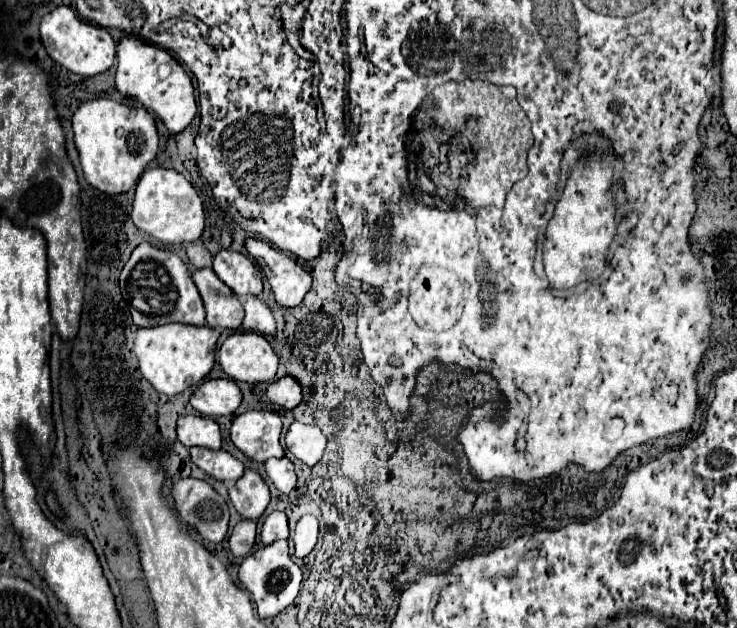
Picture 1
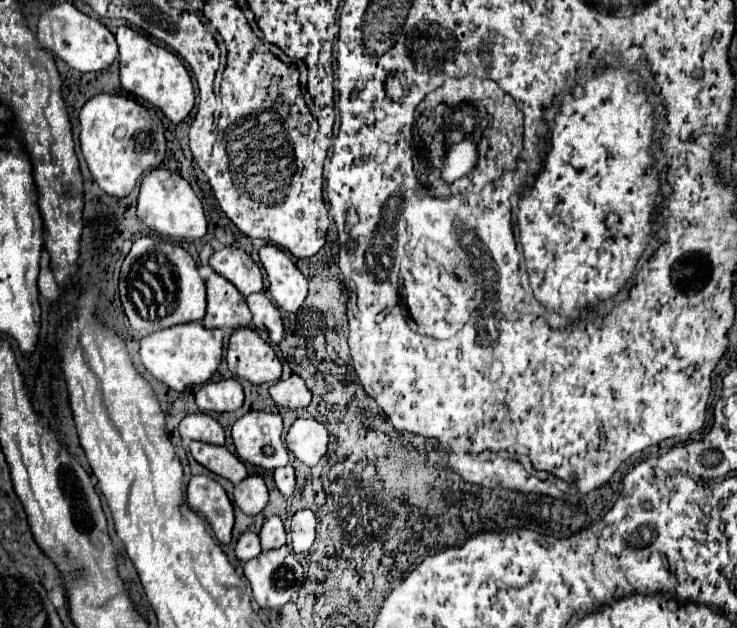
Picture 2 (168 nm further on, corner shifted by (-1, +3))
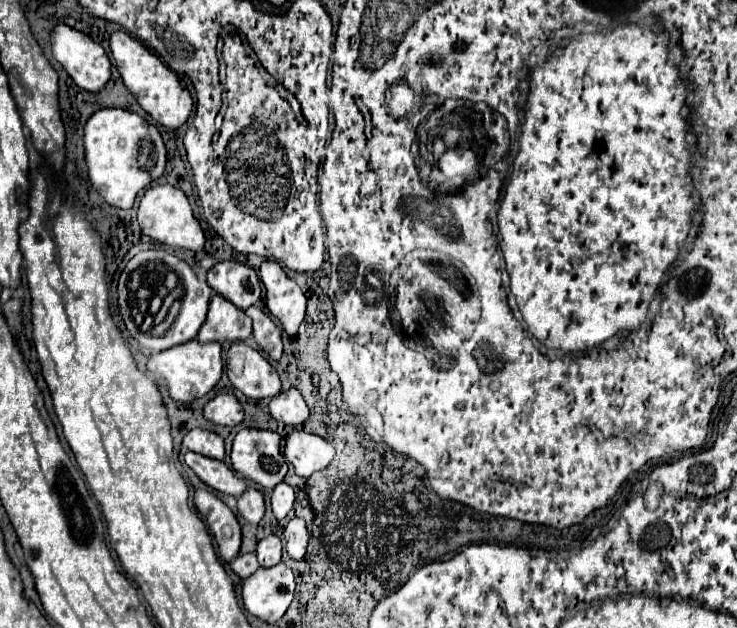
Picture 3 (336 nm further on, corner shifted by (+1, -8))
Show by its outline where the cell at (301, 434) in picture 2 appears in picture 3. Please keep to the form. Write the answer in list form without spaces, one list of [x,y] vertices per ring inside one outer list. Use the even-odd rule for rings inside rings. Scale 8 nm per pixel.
[[[293,431],[285,443],[285,457],[295,467],[295,473],[301,477],[309,477],[315,471],[325,469],[333,457],[335,447],[319,435]]]

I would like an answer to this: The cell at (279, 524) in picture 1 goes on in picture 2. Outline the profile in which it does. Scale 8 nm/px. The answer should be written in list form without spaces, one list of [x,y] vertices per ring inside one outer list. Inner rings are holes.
[[[271,516],[263,524],[263,528],[259,532],[259,538],[261,538],[261,548],[265,552],[283,546],[285,544],[285,526],[283,526],[283,520],[279,516]]]

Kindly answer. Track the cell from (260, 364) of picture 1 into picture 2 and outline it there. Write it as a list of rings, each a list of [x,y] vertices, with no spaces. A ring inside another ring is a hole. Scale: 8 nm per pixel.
[[[239,328],[233,332],[229,346],[227,346],[227,364],[233,376],[245,378],[251,384],[263,384],[263,382],[275,382],[281,378],[281,362],[273,348],[253,330],[253,328]]]

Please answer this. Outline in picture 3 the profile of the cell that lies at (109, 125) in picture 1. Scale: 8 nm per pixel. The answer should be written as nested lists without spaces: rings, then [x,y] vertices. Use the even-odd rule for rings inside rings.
[[[101,109],[85,125],[85,161],[89,179],[99,195],[113,207],[131,209],[137,193],[163,175],[167,157],[155,125],[125,109]]]

